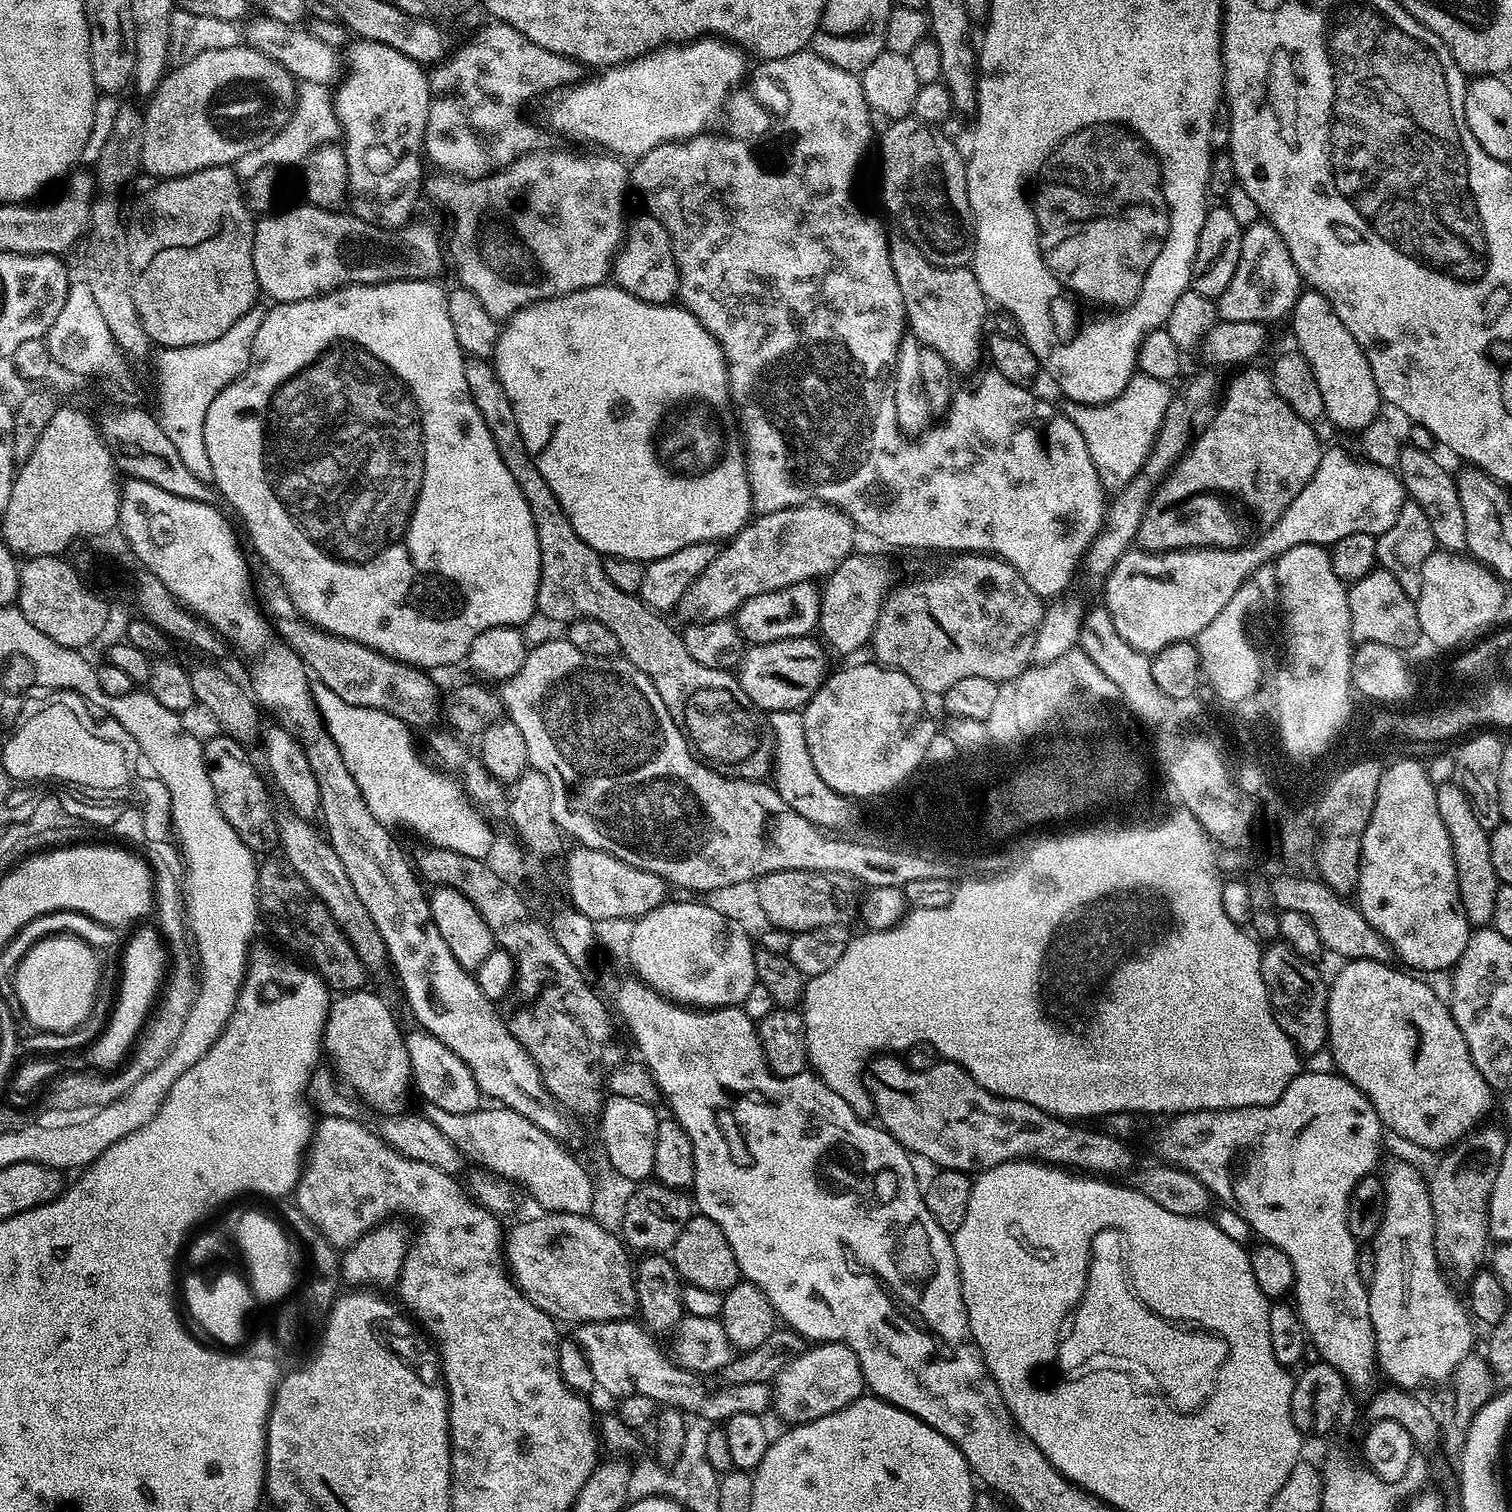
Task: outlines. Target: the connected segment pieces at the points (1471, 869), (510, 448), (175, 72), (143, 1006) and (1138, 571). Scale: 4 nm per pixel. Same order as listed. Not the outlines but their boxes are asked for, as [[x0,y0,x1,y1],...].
[[1436,784,1499,926],[464,355,700,704],[140,46,297,178],[88,928,168,1072],[1103,448,1406,654]]

